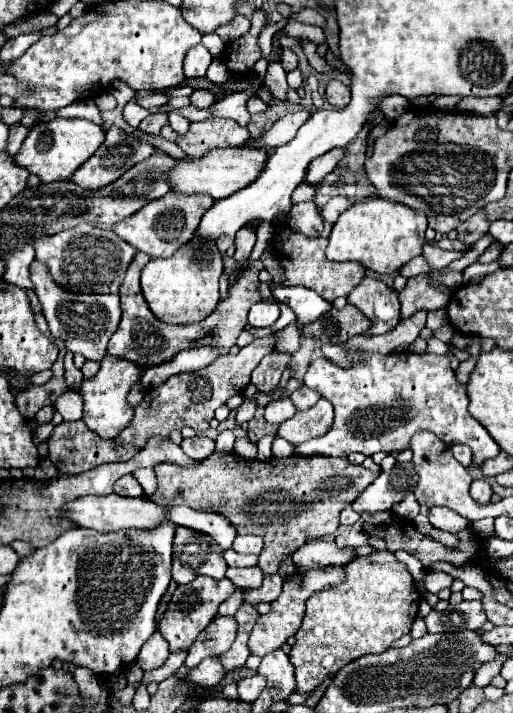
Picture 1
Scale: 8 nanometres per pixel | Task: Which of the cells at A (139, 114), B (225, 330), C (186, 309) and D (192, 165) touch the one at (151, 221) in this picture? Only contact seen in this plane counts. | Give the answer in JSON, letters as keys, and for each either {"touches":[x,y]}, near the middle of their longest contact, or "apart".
{"A":"apart","B":{"touches":[145,253]},"C":{"touches":[175,250]},"D":{"touches":[194,193]}}

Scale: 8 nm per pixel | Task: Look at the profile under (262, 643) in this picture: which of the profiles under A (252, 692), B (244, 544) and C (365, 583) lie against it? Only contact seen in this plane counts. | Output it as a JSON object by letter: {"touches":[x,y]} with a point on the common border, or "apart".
{"A":"apart","B":"apart","C":{"touches":[317,592]}}

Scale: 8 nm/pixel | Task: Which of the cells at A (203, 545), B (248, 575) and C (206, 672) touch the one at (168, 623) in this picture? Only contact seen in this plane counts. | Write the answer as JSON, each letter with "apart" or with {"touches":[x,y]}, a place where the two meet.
{"A":{"touches":[202,575]},"B":{"touches":[231,581]},"C":"apart"}

